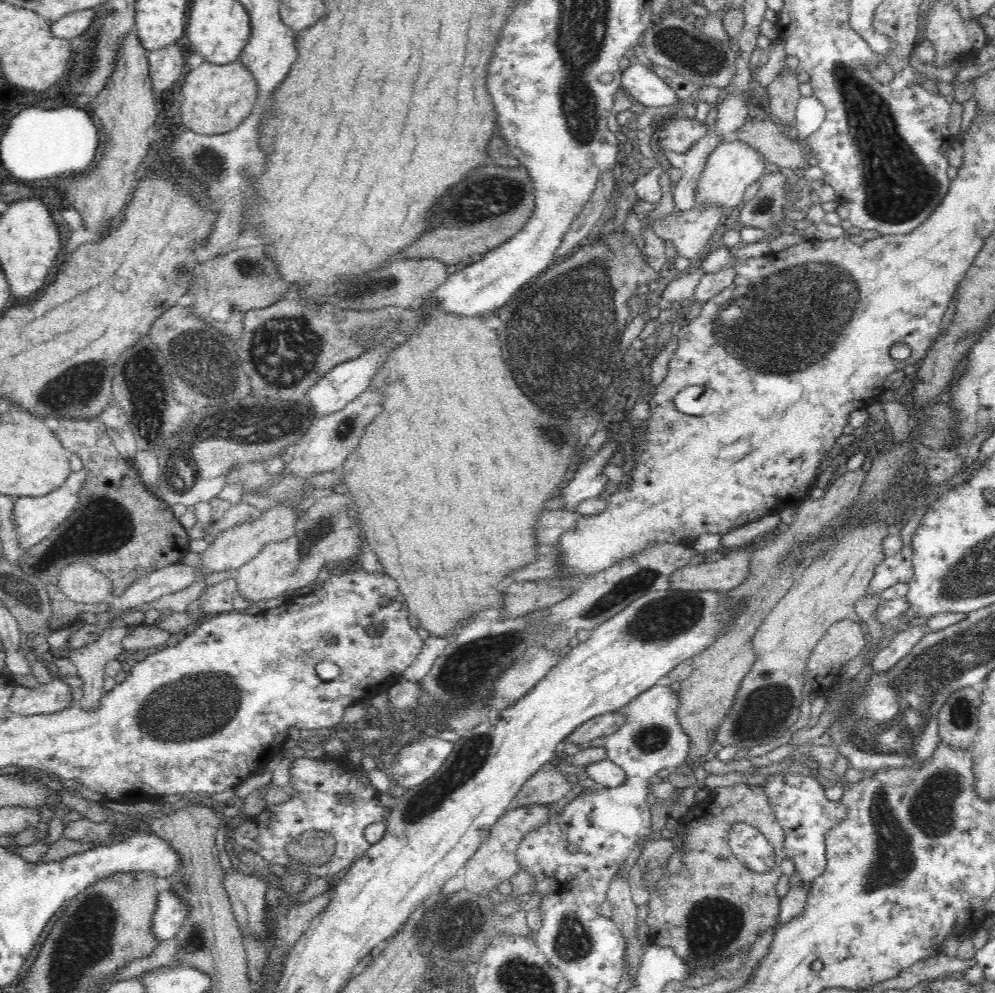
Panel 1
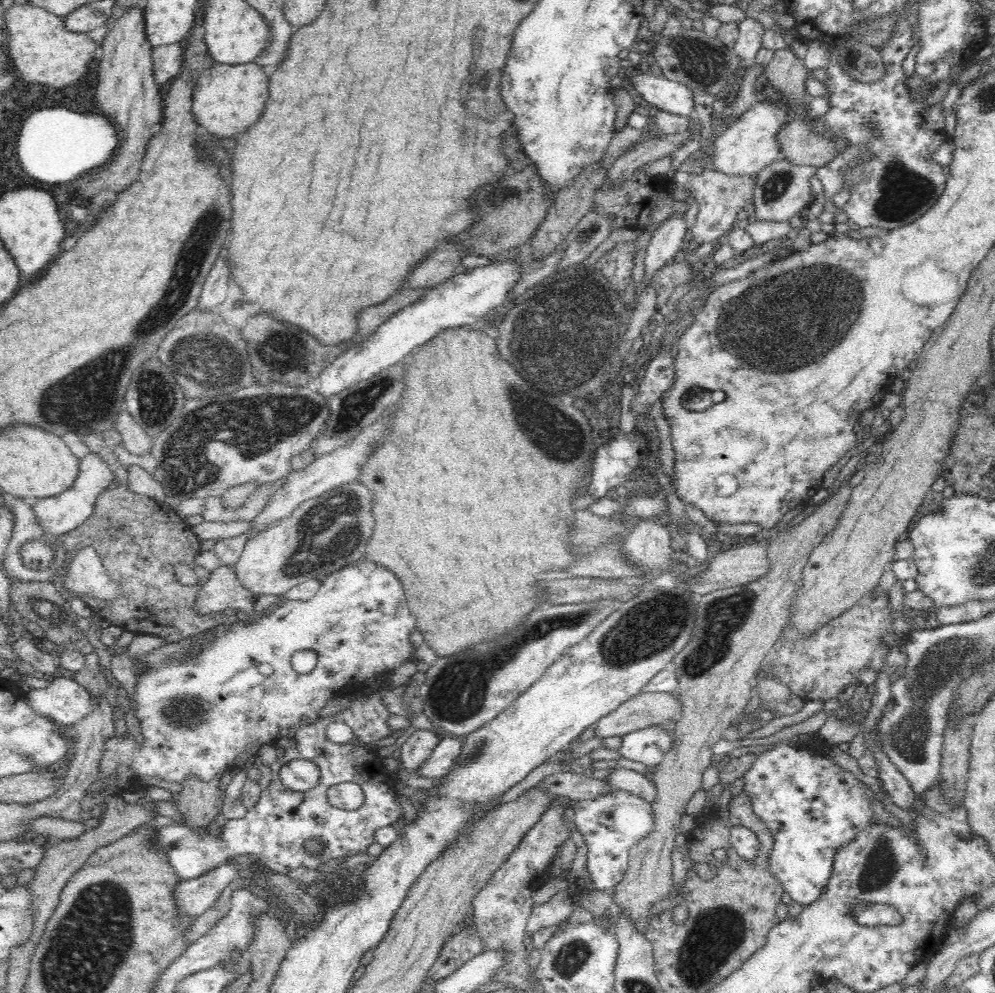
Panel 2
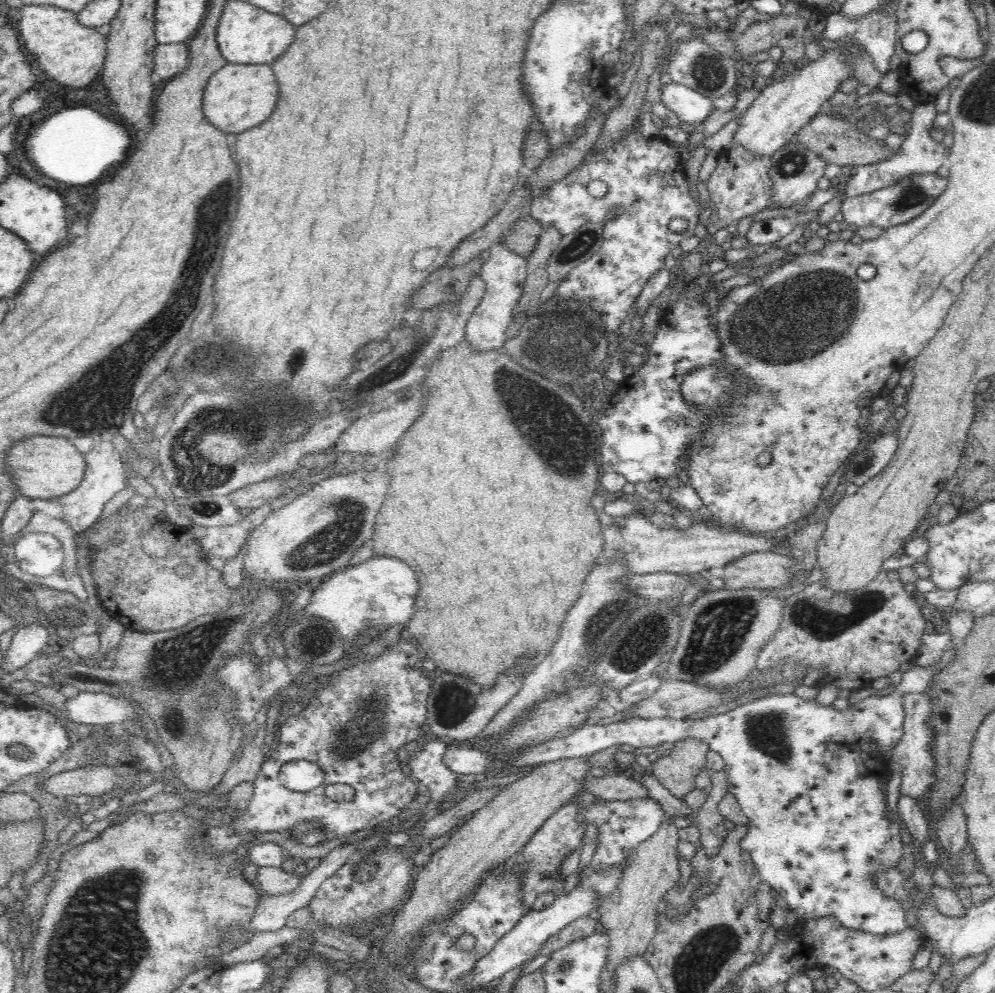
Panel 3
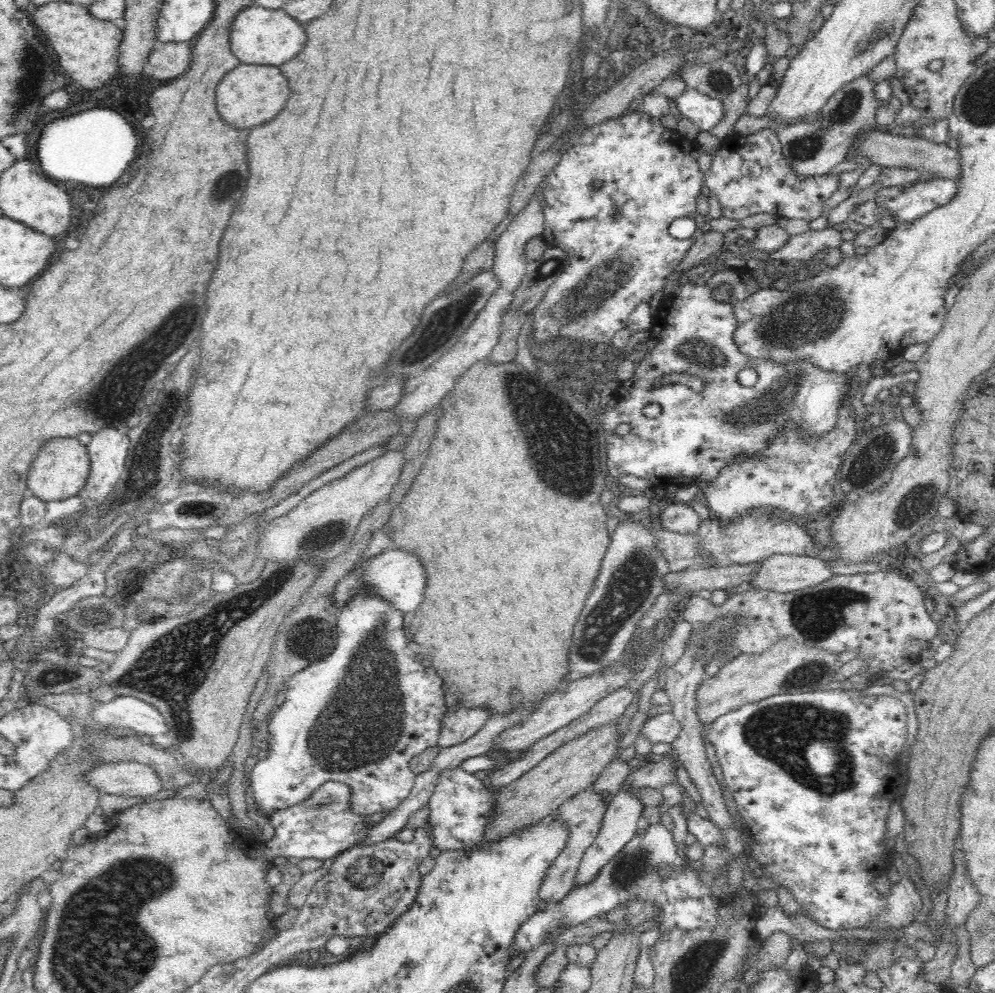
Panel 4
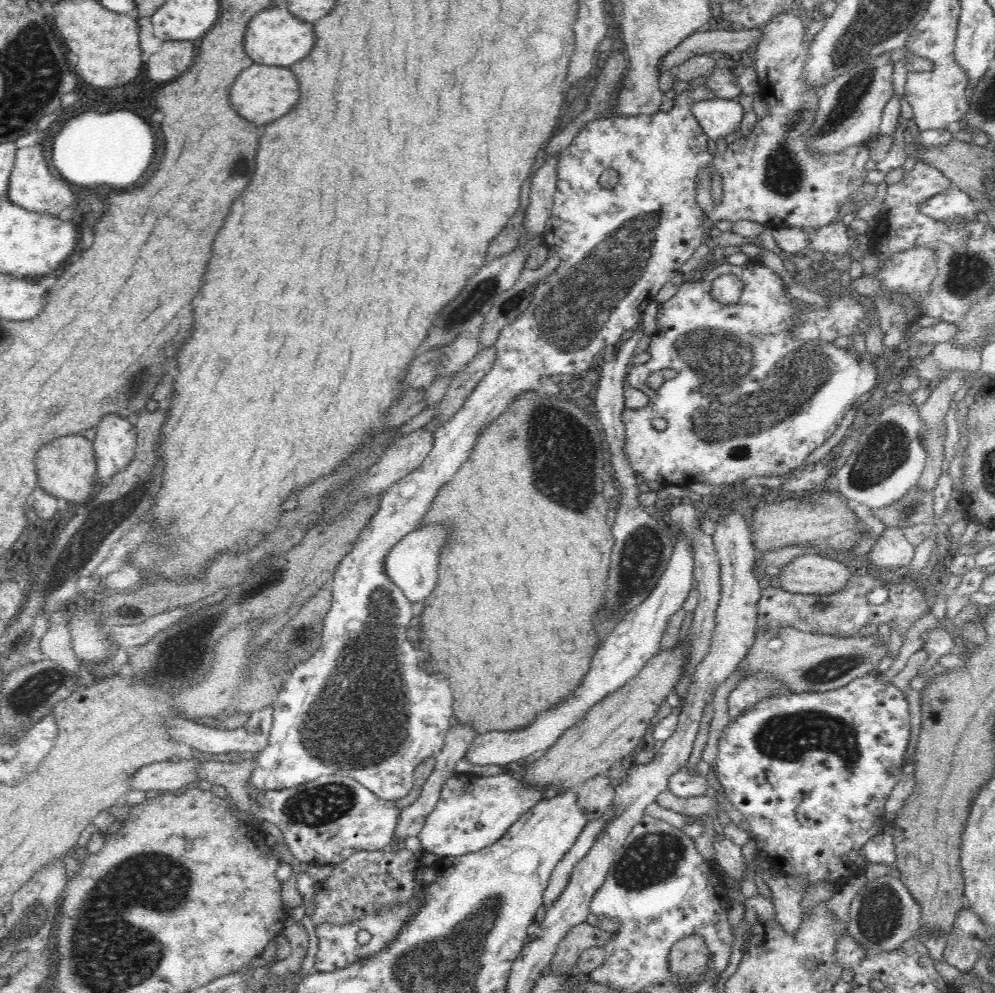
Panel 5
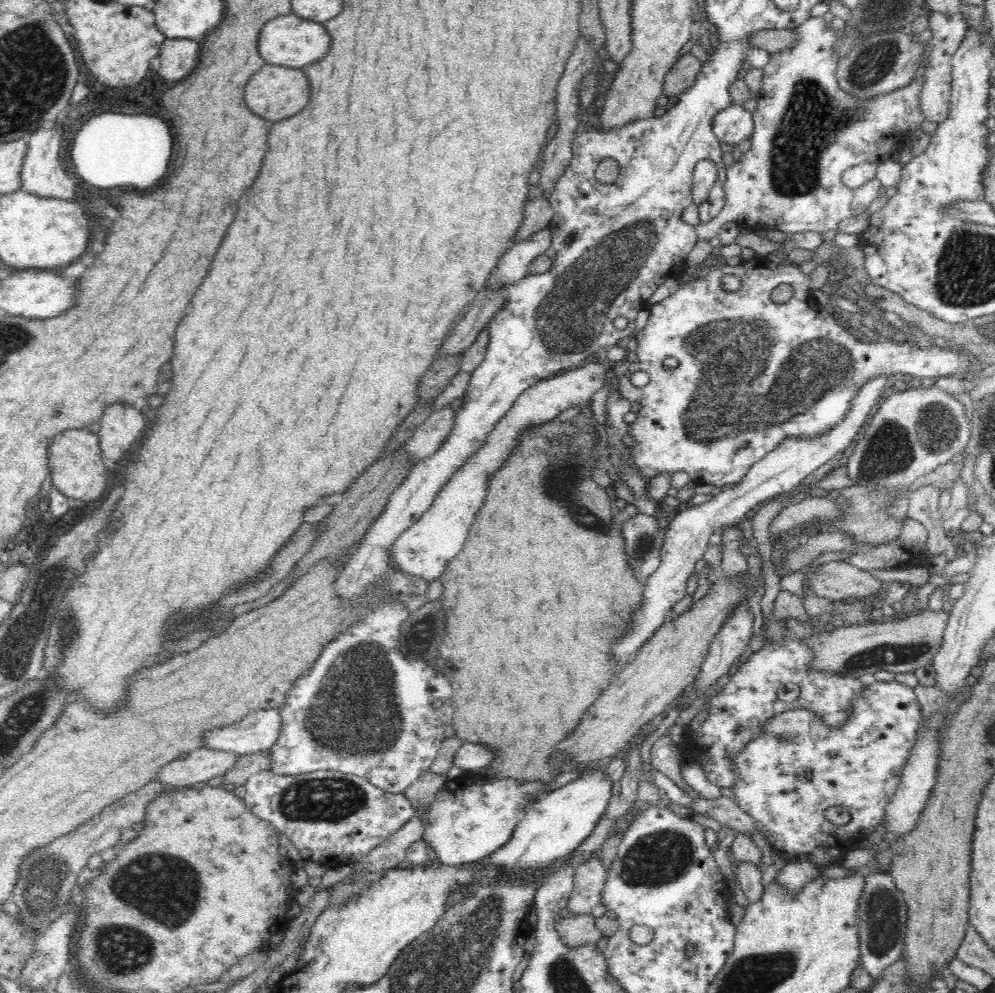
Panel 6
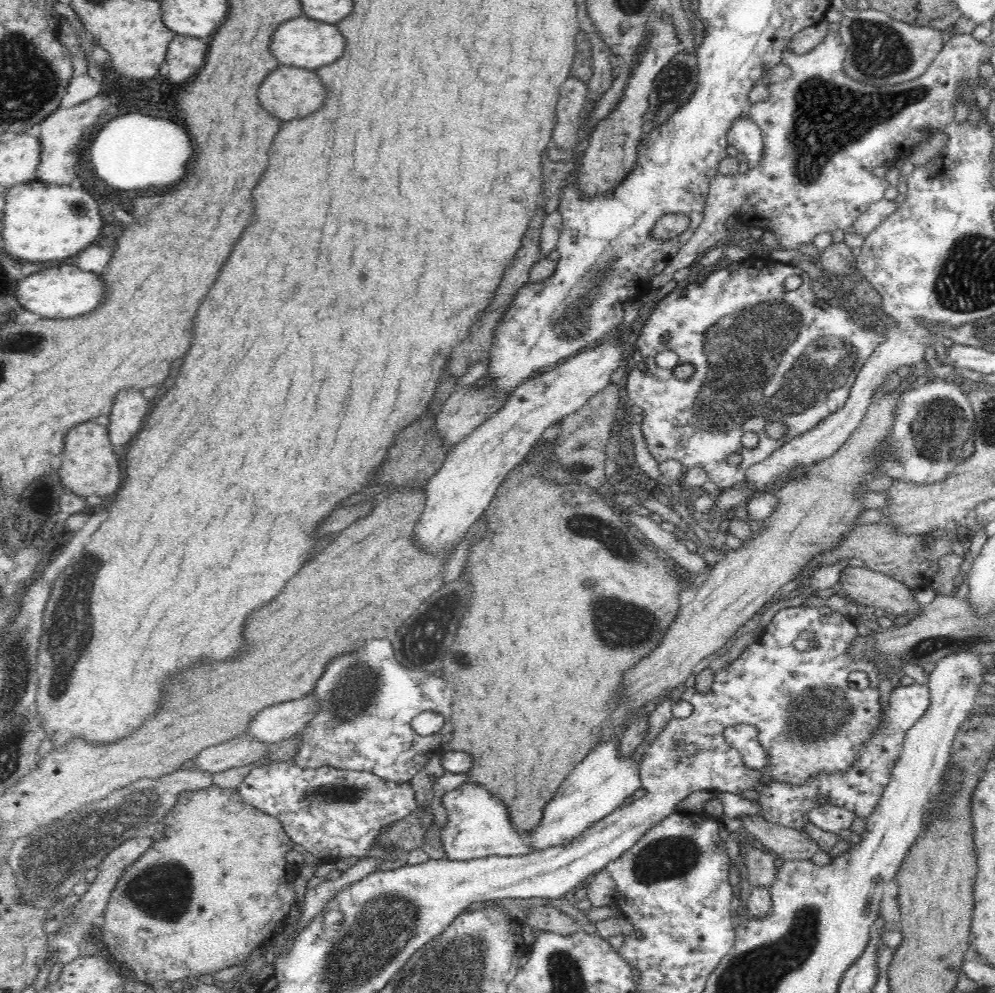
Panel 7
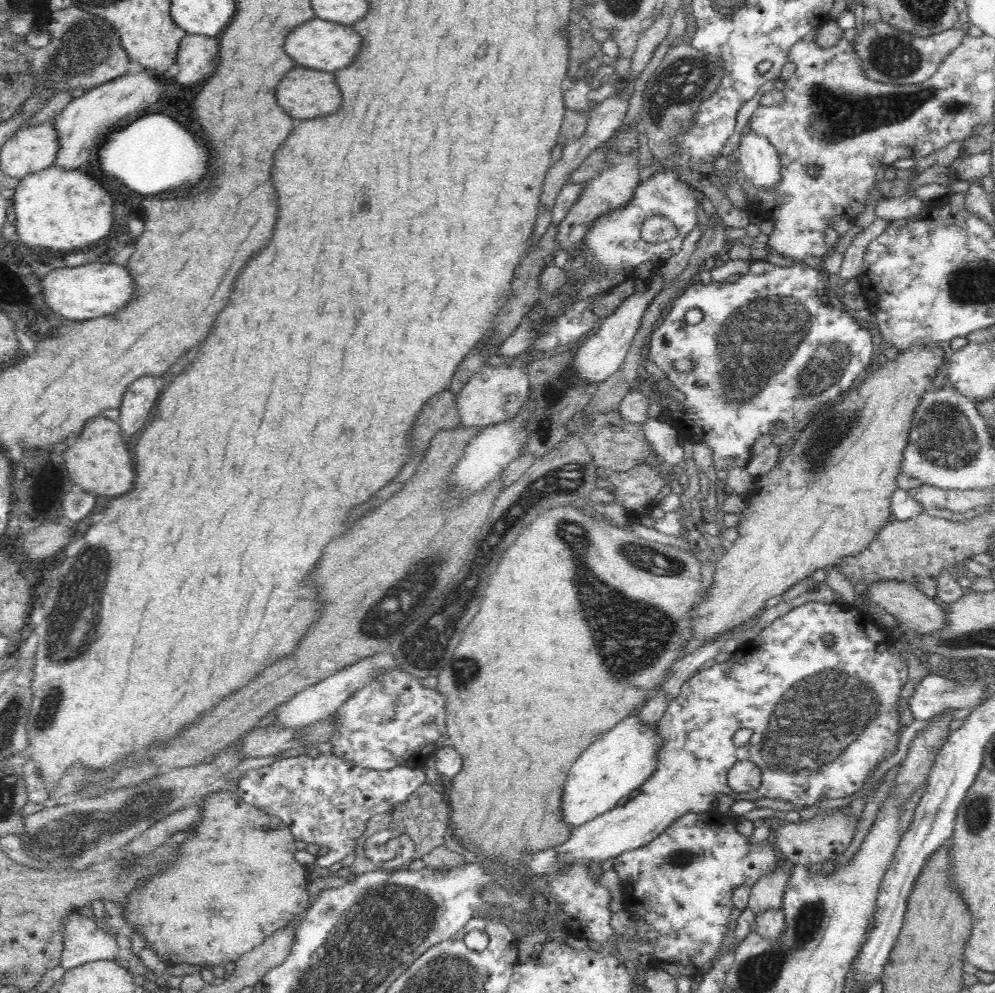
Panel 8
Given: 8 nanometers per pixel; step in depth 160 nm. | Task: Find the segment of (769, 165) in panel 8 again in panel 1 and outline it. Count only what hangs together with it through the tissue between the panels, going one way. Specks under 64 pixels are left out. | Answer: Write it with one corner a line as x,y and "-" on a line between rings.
633,61
622,71
621,85
624,91
644,106
670,106
679,102
677,94
646,65

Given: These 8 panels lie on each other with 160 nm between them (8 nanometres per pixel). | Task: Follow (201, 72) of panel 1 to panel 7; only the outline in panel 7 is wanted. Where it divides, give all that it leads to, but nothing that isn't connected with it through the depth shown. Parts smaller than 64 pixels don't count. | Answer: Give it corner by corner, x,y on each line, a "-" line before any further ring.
278,66
276,70
272,70
258,90
260,104
270,114
274,114
282,120
308,116
310,112
314,112
322,106
324,98
326,98
326,90
324,90
324,86
318,80
318,75
315,72
310,72
304,68
290,68
290,66

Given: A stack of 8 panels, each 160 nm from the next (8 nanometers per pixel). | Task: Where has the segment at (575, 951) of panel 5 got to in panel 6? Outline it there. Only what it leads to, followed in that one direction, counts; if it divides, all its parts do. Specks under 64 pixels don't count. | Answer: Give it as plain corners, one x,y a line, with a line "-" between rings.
576,916
574,918
556,918
555,930
560,940
568,948
578,948
584,944
595,944
603,934
596,928
592,916

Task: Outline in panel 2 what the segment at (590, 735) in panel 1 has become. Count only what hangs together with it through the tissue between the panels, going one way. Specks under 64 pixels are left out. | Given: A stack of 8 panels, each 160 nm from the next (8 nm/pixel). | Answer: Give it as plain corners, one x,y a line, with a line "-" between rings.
640,693
620,704
596,722
595,736
622,736
652,725
662,725
672,718
678,720
681,702
678,693

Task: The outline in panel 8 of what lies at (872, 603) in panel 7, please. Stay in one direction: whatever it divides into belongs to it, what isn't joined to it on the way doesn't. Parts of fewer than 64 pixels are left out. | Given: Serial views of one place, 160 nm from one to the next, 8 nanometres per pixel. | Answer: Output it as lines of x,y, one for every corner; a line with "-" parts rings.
890,579
881,580
870,583
864,593
868,600
875,602
876,605
884,608
887,614
894,616
897,624
901,625
908,634
929,635
945,627
947,616
942,607
912,583

